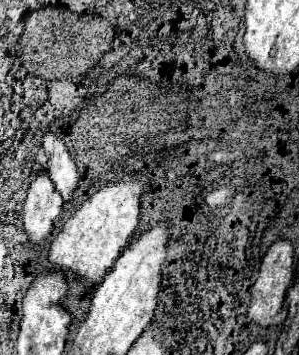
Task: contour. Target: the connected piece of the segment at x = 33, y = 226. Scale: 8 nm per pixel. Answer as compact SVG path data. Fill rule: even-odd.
M42 172L28 190L24 202L24 230L34 246L40 246L54 228L54 220L62 212L62 196L54 190L52 180Z

